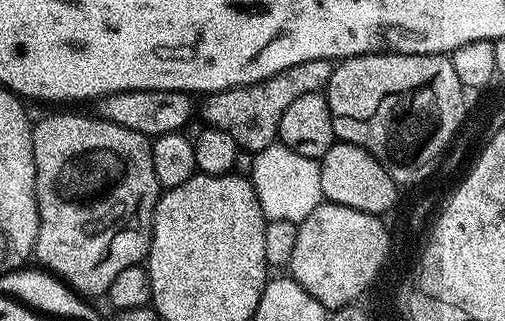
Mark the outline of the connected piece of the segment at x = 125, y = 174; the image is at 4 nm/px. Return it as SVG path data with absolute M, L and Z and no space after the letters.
M60 112L57 116L44 116L40 121L37 119L32 126L32 145L34 146L34 166L36 167L36 201L40 215L35 259L40 259L42 262L40 264L48 272L55 274L77 293L92 298L90 296L103 297L108 291L110 282L114 282L114 278L118 278L120 271L135 264L143 265L147 261L152 241L152 219L156 204L162 195L162 189L158 182L158 174L154 174L152 140L134 130L126 130L126 126L118 126L114 122L106 122L89 116L75 116L72 112Z

